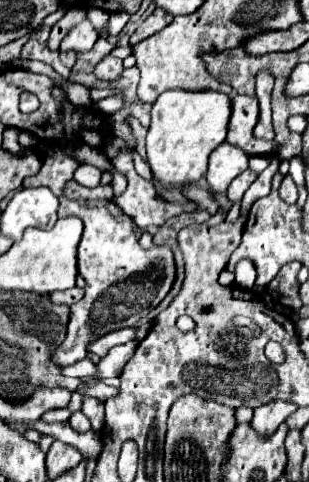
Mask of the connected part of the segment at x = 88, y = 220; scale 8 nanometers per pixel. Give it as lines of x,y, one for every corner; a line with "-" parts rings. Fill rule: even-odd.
52,146
44,154
40,172
24,180
24,186
46,186
58,196
60,218
78,216
84,222
84,234
78,248
78,270
86,280
86,286
84,298
70,306
66,340
54,352
54,362
60,366
70,366
86,358
86,346
96,336
120,330
122,326
134,326
164,300
176,278
176,262
170,246
152,244
150,250
144,250
134,234
130,216
126,216
112,200
70,200
64,196
64,186
72,180
76,168
78,162
64,148

